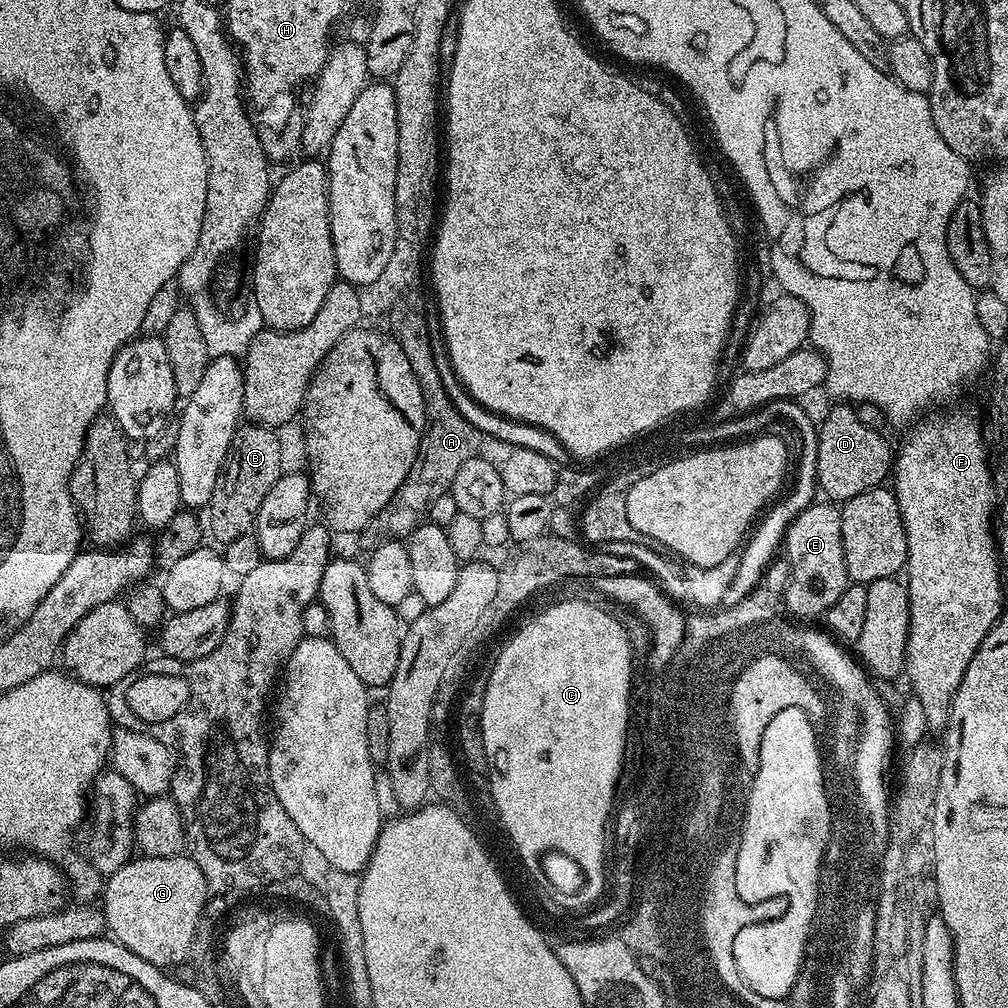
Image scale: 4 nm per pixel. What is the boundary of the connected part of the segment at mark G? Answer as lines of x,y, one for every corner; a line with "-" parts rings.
189,855
135,857
122,865
114,875
107,877
105,884
106,888
102,890
105,927
117,943
156,967
171,968
189,959
197,924
210,892
205,875

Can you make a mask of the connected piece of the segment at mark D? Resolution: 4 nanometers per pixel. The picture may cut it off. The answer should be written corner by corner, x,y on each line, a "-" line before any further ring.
840,402
828,412
828,417
819,421
817,434
818,438
818,464
817,464
817,482
819,491
824,492
829,501
843,502
862,494
871,488
881,487
889,479
894,463
893,445
888,445
888,440
884,437
883,431
876,431
865,423
860,422
856,417
855,407
847,403

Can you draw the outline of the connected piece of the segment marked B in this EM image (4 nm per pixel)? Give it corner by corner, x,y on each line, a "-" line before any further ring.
244,422
234,434
224,470
206,509
206,528
210,536
217,540
217,545
234,542
234,538
247,536
255,529
258,510
262,510
266,494
270,494
274,482
278,482
282,475
280,440
272,432
275,431
271,427

